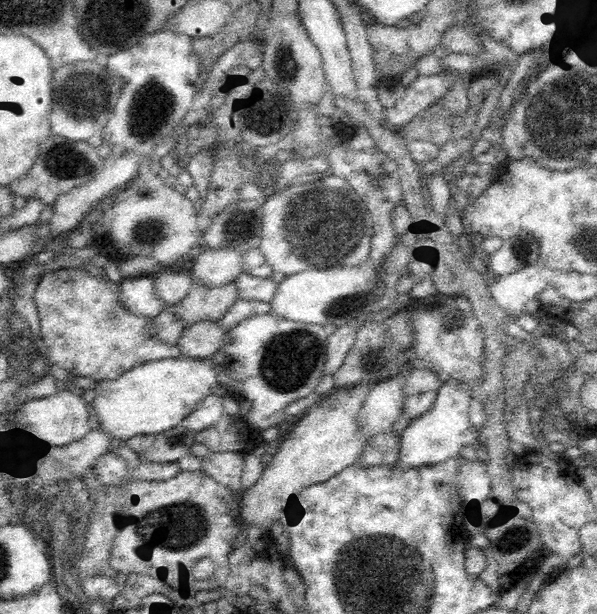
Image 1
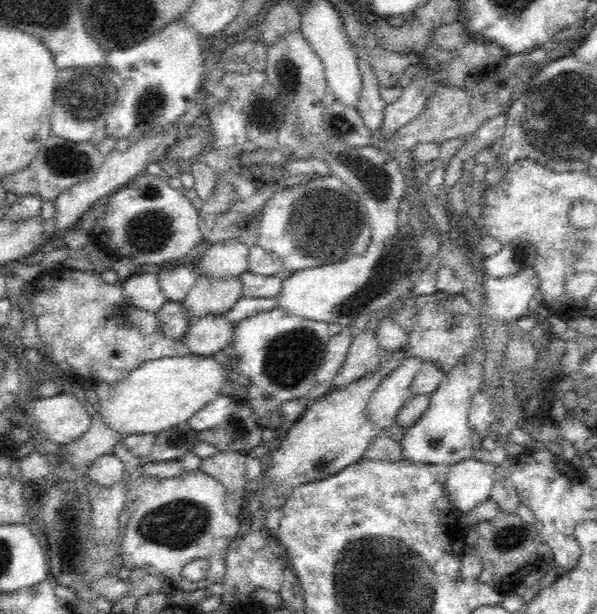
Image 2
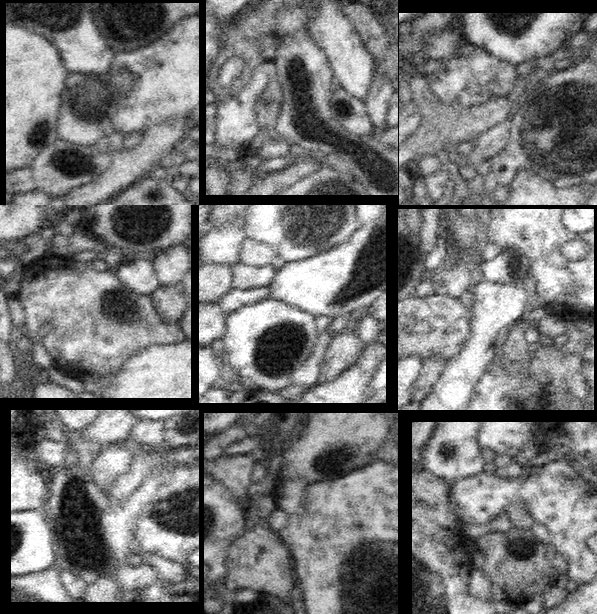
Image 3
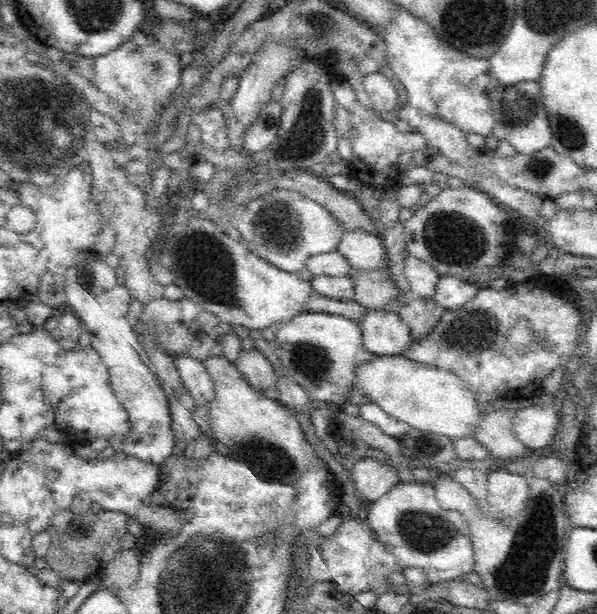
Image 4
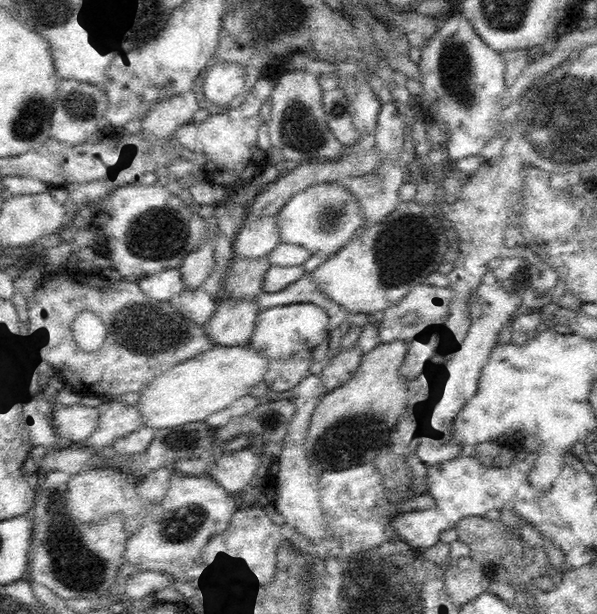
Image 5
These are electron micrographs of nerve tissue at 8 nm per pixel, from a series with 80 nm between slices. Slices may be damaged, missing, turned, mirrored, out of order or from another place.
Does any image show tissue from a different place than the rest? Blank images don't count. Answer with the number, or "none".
none

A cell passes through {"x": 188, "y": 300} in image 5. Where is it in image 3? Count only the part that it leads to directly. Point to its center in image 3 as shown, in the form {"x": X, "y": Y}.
{"x": 171, "y": 301}

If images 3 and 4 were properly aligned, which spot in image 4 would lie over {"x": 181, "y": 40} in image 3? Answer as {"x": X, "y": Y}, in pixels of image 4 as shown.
{"x": 428, "y": 46}

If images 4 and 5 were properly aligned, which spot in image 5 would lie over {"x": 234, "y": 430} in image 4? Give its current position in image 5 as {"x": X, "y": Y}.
{"x": 372, "y": 417}

